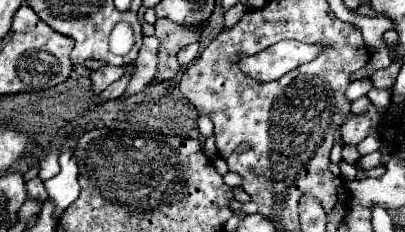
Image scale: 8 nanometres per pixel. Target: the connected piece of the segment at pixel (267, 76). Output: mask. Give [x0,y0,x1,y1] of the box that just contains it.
[238,40,324,82]

